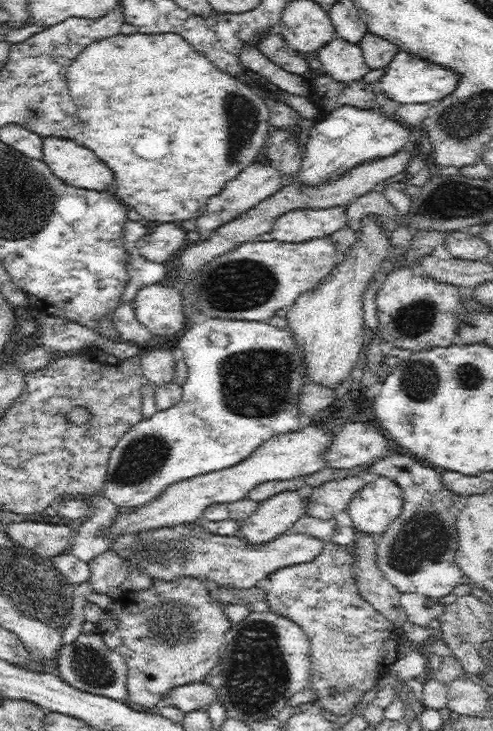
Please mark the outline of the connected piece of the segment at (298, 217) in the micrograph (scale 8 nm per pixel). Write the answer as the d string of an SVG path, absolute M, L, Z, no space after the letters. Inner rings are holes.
M346 206L307 208L285 212L274 221L272 238L280 242L304 242L313 238L330 237L330 234L348 226Z

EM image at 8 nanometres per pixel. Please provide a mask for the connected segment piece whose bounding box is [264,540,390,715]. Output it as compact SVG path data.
M328 540L313 561L285 566L270 573L272 588L264 596L271 612L299 624L307 634L311 656L311 680L307 688L317 694L316 700L322 703L320 710L330 711L334 715L345 714L356 704L358 706L359 699L390 668L390 620L360 595L354 570L352 545L334 544Z

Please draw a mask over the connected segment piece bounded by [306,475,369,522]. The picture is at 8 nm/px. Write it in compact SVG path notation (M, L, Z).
M365 475L352 476L308 488L306 515L330 522L336 515L347 510L356 492L362 490L368 481L369 477Z

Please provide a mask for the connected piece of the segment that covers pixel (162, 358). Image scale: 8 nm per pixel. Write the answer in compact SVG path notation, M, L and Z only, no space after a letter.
M154 349L140 357L142 374L156 387L173 381L175 358L173 351Z

